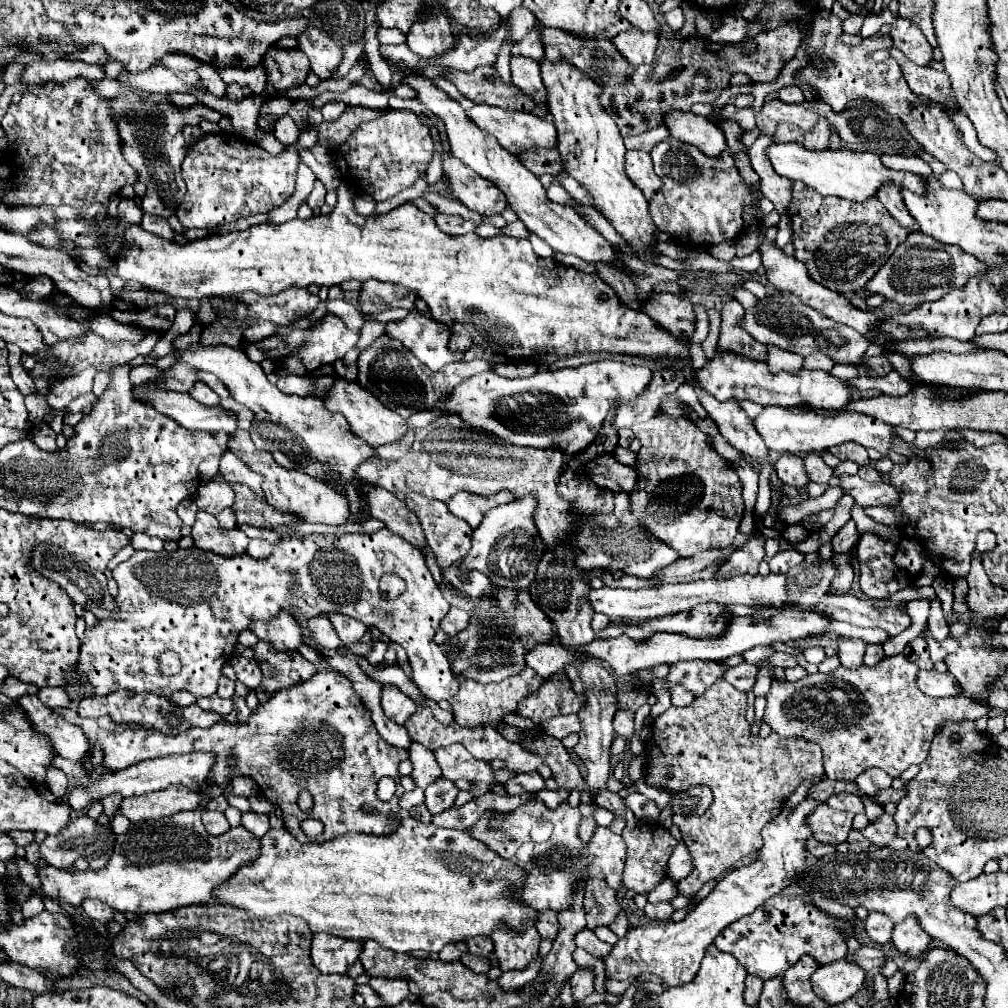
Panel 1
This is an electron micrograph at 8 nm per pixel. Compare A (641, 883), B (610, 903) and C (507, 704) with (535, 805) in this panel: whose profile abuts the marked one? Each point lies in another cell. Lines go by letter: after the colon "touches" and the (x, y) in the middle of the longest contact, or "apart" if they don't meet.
A: touches (625, 858)
B: touches (605, 881)
C: apart

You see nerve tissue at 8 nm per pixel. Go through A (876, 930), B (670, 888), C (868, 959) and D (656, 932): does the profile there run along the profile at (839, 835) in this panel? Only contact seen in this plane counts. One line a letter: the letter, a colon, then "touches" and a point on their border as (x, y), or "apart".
A: apart
B: apart
C: apart
D: touches (808, 818)

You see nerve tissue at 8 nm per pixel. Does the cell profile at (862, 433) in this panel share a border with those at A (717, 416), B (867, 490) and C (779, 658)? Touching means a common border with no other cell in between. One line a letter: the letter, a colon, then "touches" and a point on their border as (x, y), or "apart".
A: touches (761, 437)
B: apart
C: apart

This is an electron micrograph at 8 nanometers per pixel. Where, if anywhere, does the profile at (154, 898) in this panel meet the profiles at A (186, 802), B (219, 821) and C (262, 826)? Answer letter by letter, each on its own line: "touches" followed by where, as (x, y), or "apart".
A: touches (166, 816)
B: touches (206, 829)
C: touches (250, 831)

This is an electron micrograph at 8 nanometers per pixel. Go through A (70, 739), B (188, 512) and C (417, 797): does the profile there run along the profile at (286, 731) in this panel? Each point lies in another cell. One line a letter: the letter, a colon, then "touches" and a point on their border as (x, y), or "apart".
A: touches (76, 725)
B: apart
C: touches (398, 800)

